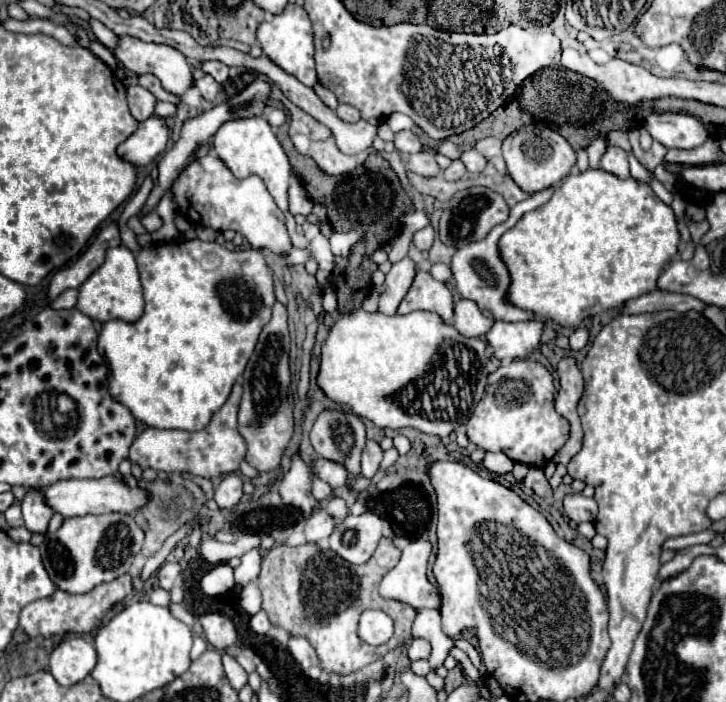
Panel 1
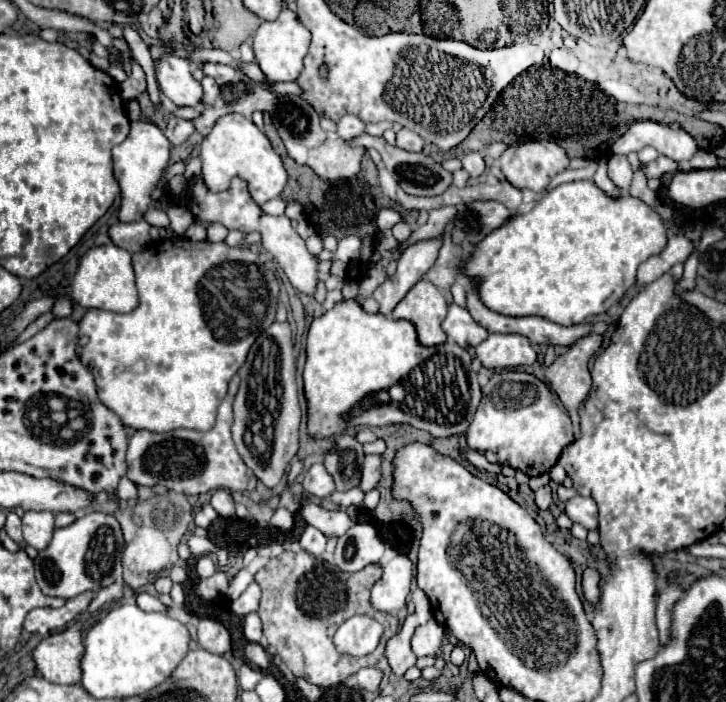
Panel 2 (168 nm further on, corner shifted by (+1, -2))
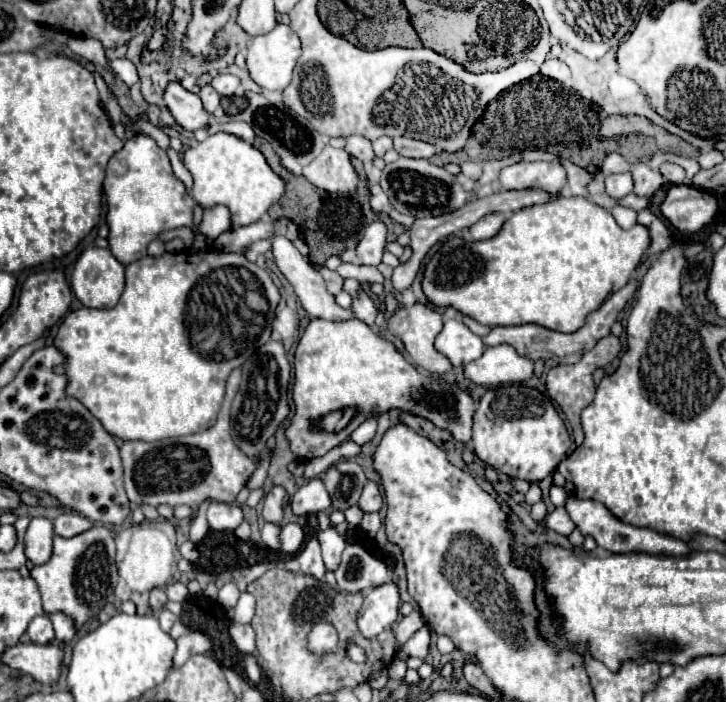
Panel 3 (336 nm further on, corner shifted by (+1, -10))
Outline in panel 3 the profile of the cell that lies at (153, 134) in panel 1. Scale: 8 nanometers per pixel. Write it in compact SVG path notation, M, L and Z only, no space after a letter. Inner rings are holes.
M132 135L122 151L110 157L104 177L104 195L108 201L106 221L110 227L110 251L122 265L142 259L148 243L156 239L160 231L192 225L194 199L184 193L184 183L174 177L166 151L148 135Z

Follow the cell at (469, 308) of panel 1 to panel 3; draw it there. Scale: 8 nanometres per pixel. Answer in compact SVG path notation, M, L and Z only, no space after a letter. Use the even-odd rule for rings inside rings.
M450 319L436 337L436 349L444 353L454 367L466 365L484 353L484 343L462 321Z

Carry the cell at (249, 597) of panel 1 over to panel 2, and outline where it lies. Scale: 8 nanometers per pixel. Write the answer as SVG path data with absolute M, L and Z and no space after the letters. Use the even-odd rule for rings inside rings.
M252 583L236 601L232 601L232 611L238 617L244 617L258 609L258 601L260 601L260 587L256 583Z

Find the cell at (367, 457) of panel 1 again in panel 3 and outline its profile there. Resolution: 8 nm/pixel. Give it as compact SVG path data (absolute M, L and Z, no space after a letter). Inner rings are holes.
M368 481L368 483L366 483L358 505L360 505L360 509L362 509L364 513L380 511L380 507L382 507L382 495L380 495L378 483L374 483L374 481Z

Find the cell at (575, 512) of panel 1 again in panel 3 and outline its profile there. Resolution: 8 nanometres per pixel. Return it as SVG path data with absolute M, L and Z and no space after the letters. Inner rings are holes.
M572 495L566 501L566 511L570 519L576 523L576 527L582 531L582 535L594 537L598 547L608 549L610 553L650 553L650 555L676 555L676 557L688 557L694 553L688 547L688 543L680 539L656 533L652 529L640 529L640 527L620 523L602 503L596 503L592 499L578 499Z

